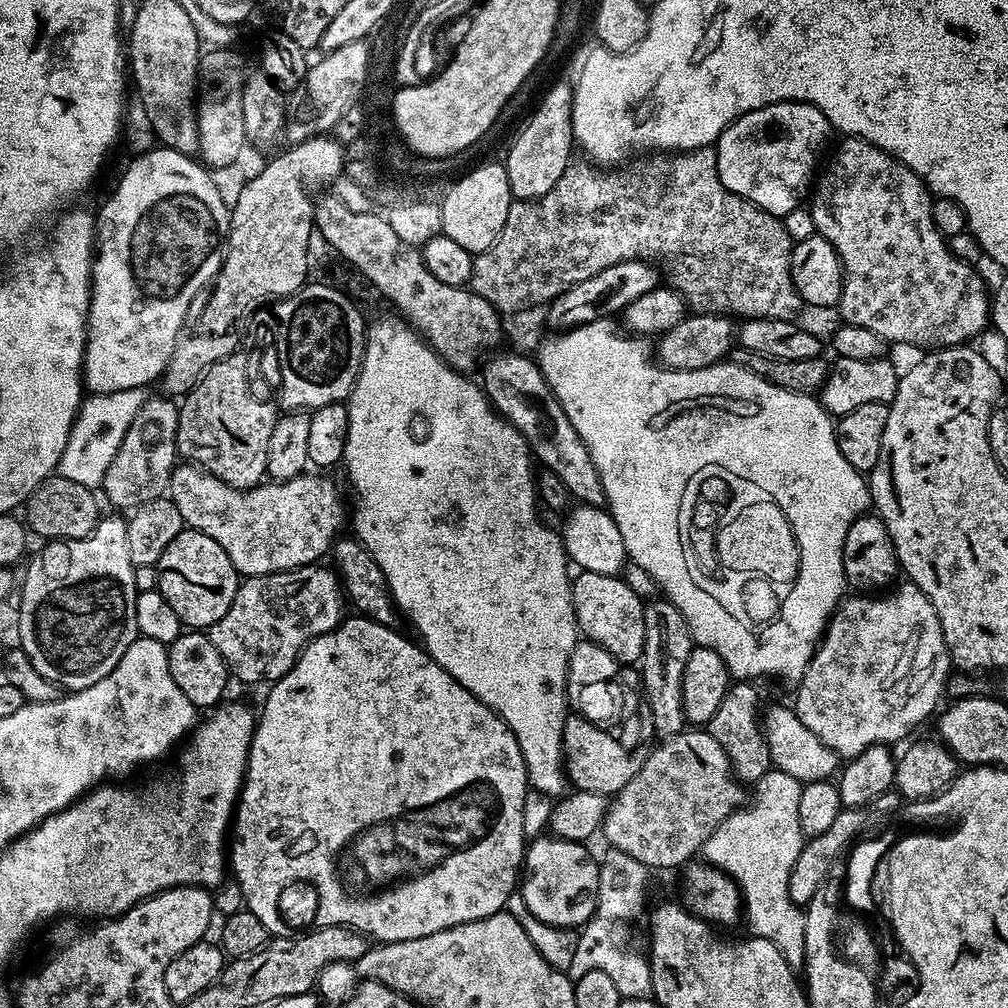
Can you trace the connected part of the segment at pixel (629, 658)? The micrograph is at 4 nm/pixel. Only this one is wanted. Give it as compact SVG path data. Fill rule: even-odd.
M581 571L580 577L572 580L572 608L576 611L577 629L587 639L598 642L614 658L619 660L621 665L635 665L640 657L644 654L644 606L645 601L642 599L639 591L632 588L620 576L607 576L606 574L594 574L593 572Z

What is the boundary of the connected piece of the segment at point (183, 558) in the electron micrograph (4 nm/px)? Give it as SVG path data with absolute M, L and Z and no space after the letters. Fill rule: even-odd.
M185 530L174 538L158 561L158 591L189 629L207 630L230 610L242 583L234 562L214 538Z

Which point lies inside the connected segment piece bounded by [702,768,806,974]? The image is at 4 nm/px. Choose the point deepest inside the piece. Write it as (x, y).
(757, 845)

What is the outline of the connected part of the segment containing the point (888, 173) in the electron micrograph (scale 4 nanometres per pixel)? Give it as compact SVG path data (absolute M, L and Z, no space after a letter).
M844 138L836 148L836 153L832 156L832 161L828 165L823 165L818 179L814 184L814 191L810 196L810 207L814 226L817 233L825 236L836 248L836 253L840 256L840 261L844 264L844 292L840 295L838 313L840 320L845 324L854 326L866 326L866 330L874 330L882 334L882 338L896 344L913 344L920 350L932 350L937 346L964 346L990 324L990 288L984 285L984 280L975 272L973 265L966 260L958 259L950 247L949 241L936 228L936 223L932 217L932 206L934 203L933 193L927 184L920 179L914 170L910 170L900 160L895 160L893 156L882 151L878 146L874 146L869 140L859 138Z

